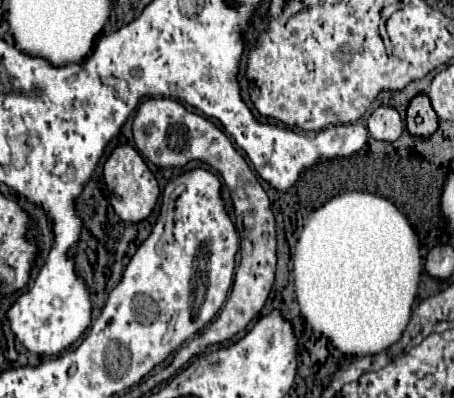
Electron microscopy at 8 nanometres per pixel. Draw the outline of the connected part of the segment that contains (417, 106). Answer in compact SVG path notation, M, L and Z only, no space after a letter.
M418 95L410 101L408 113L406 113L406 129L410 135L426 139L438 129L438 115L428 99L428 95Z

